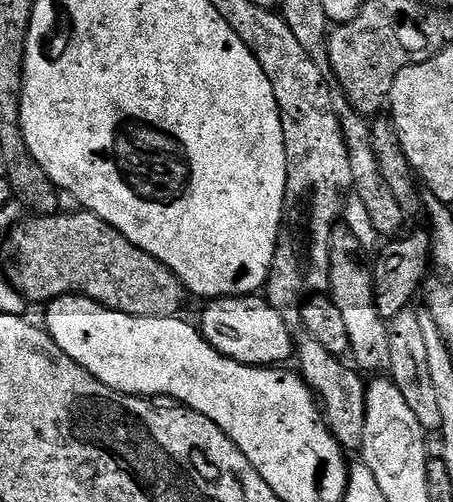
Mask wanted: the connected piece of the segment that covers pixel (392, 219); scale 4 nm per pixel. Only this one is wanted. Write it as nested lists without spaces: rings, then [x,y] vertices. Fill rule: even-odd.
[[[343,94],[333,95],[332,105],[338,114],[338,122],[342,126],[342,134],[346,142],[346,150],[350,154],[352,192],[366,205],[374,228],[381,237],[392,238],[397,234],[403,233],[405,231],[404,221],[406,221],[406,215],[401,207],[398,206],[398,201],[394,198],[394,193],[390,190],[390,185],[386,182],[385,175],[382,174],[378,157],[374,152],[372,124],[369,117],[356,110]]]

